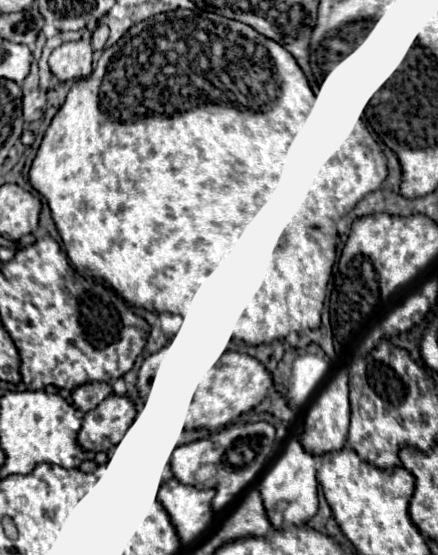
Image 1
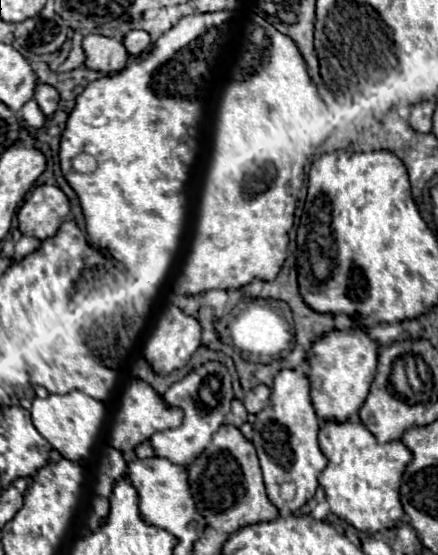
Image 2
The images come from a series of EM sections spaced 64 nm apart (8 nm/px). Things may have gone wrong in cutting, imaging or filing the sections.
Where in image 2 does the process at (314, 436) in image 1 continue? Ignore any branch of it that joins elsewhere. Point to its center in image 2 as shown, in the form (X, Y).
(344, 361)

